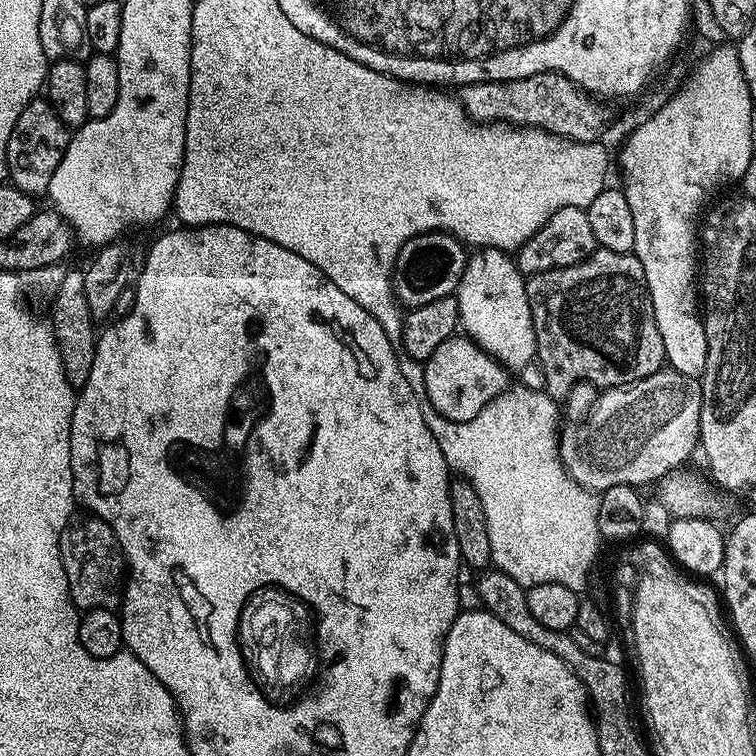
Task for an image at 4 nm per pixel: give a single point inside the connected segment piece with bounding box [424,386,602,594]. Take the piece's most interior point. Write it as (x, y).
(543, 525)

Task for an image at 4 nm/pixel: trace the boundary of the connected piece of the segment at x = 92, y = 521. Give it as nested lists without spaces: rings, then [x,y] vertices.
[[[95,514],[77,515],[68,521],[60,539],[60,561],[64,563],[68,589],[77,609],[119,609],[126,587],[126,561],[114,530]]]

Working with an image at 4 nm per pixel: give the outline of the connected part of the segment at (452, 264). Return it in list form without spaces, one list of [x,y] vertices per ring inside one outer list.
[[[423,232],[410,238],[402,246],[392,271],[392,291],[396,299],[411,310],[453,295],[468,265],[468,257],[465,245],[448,232]]]

